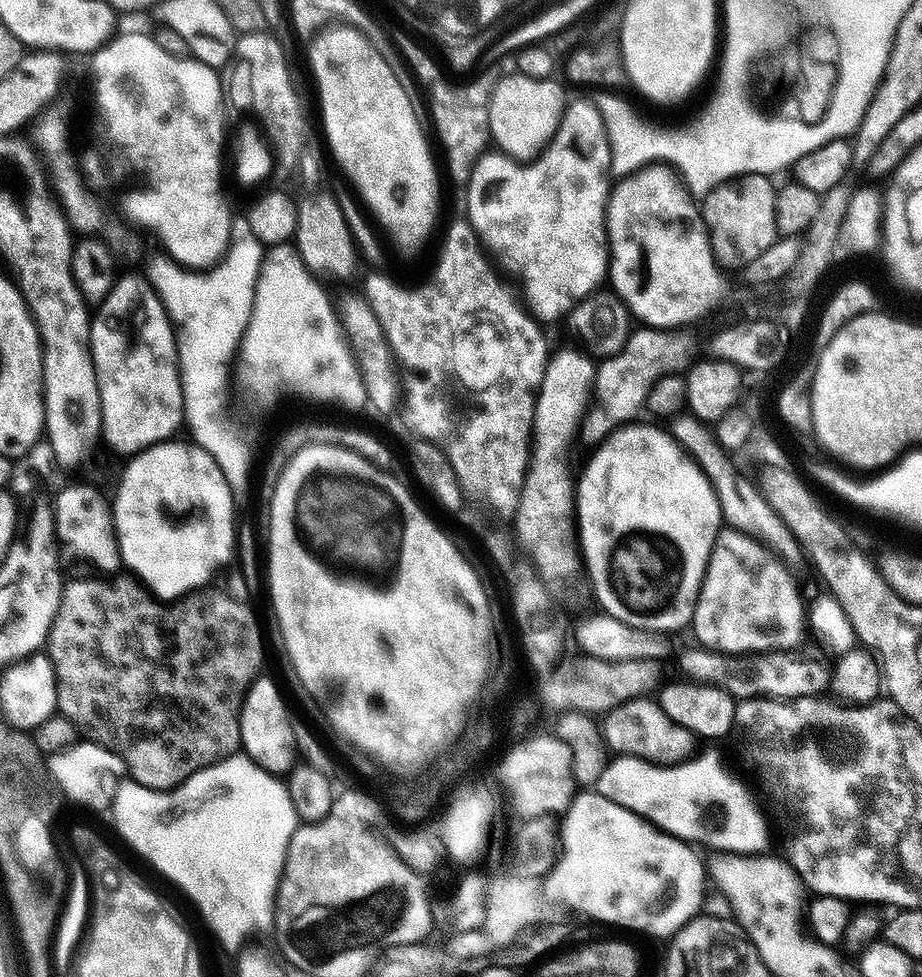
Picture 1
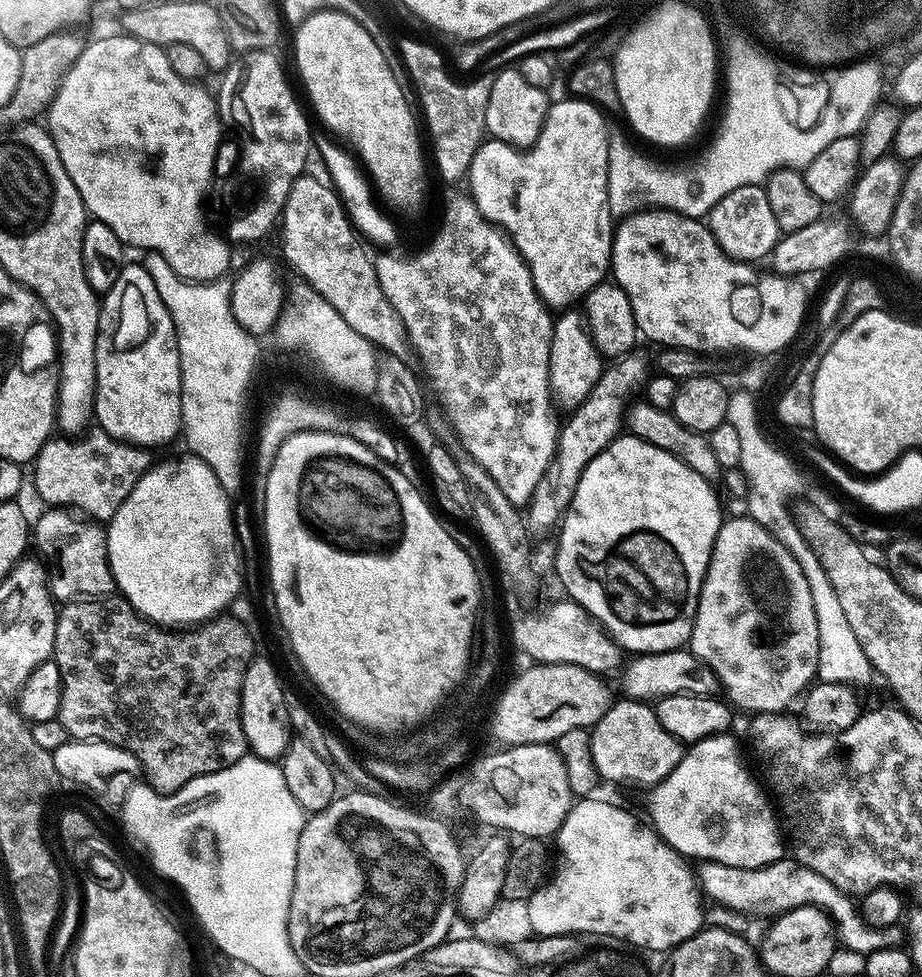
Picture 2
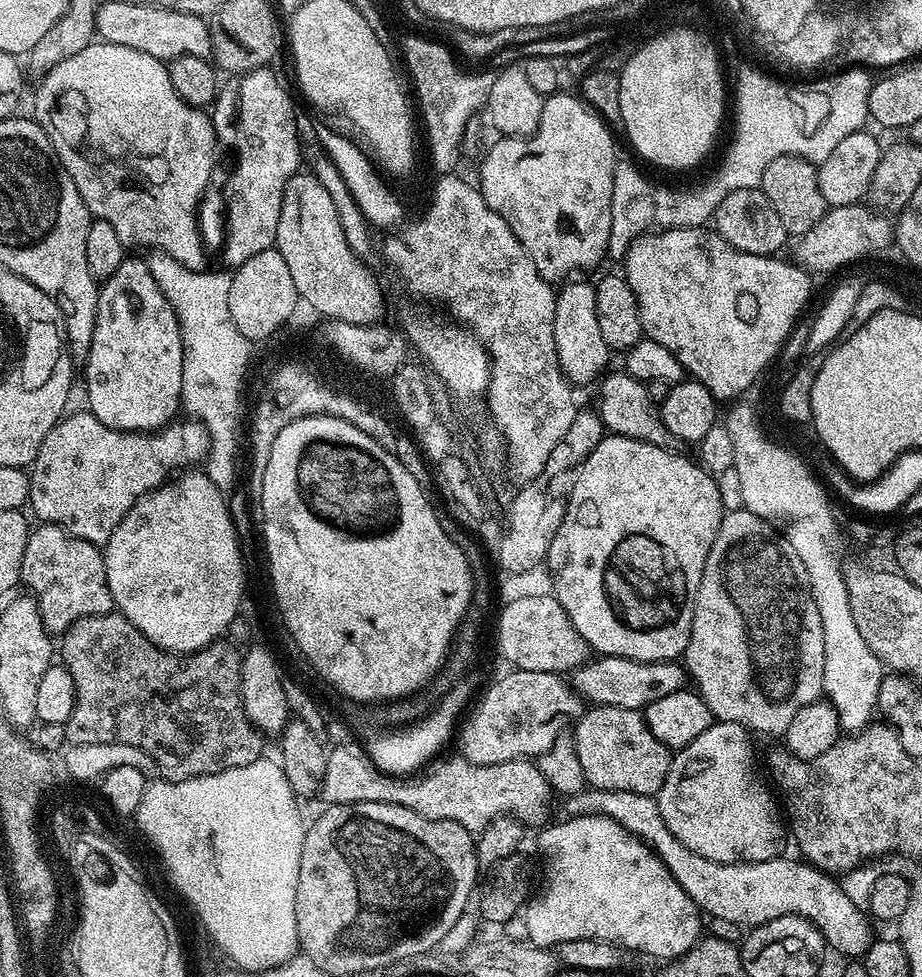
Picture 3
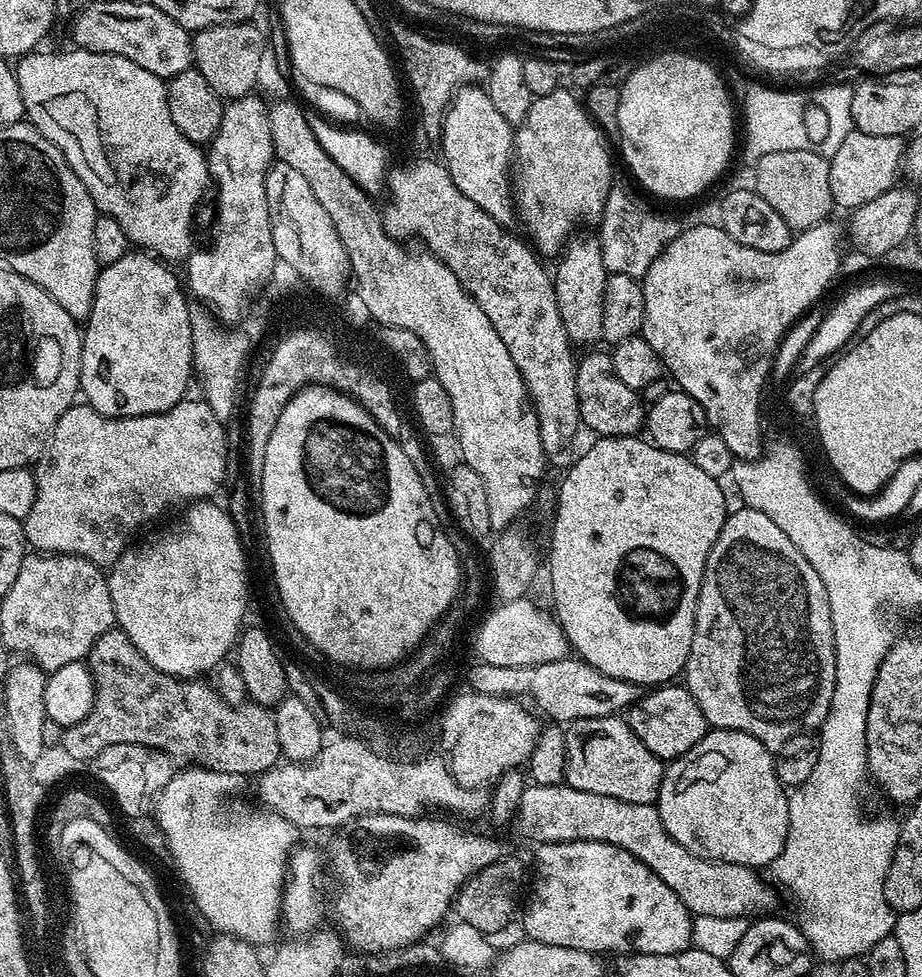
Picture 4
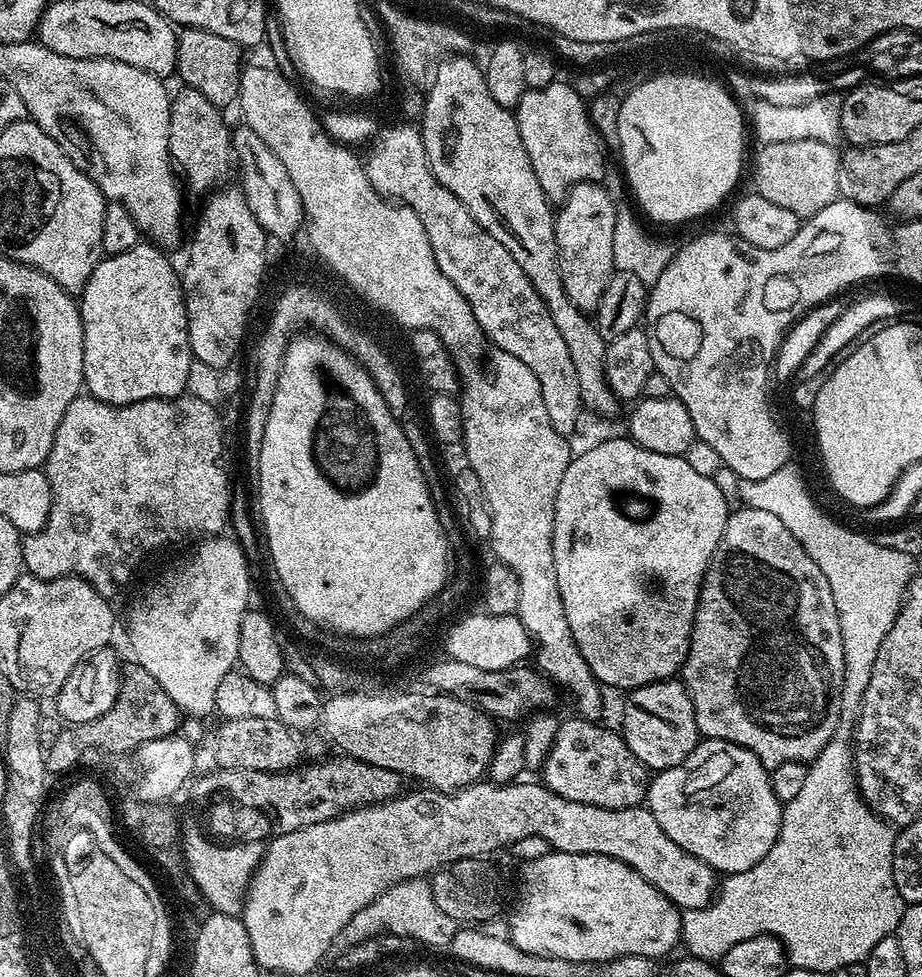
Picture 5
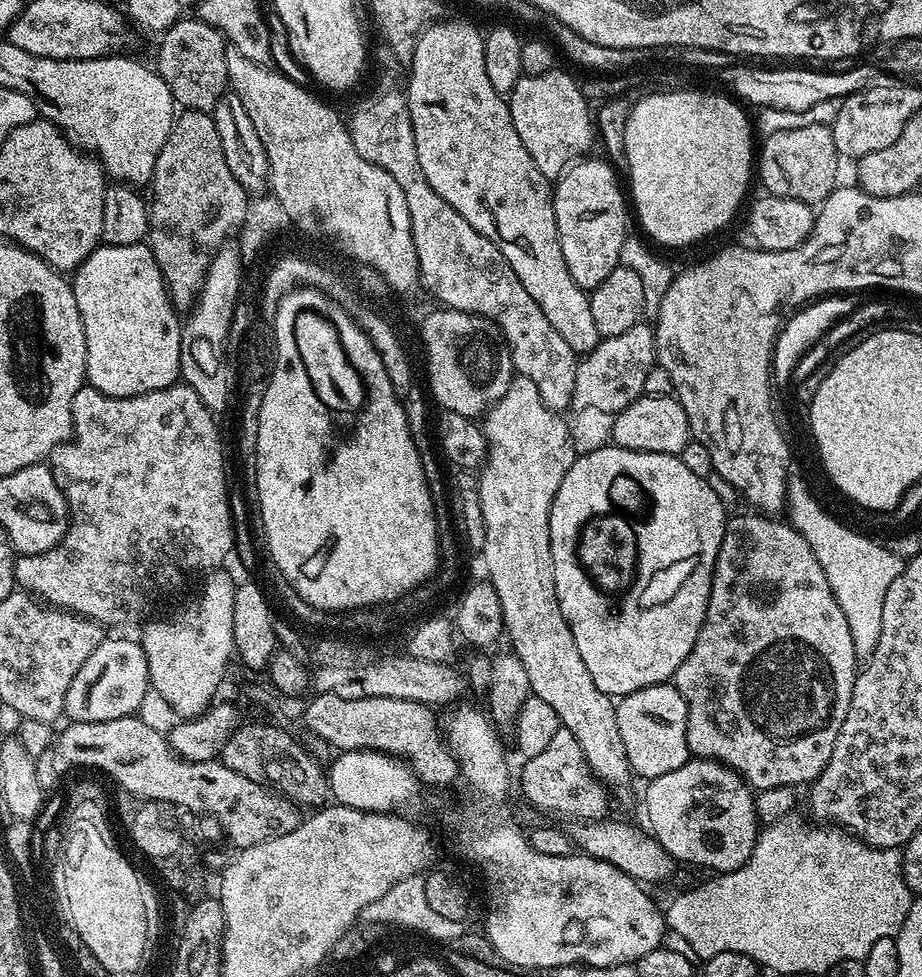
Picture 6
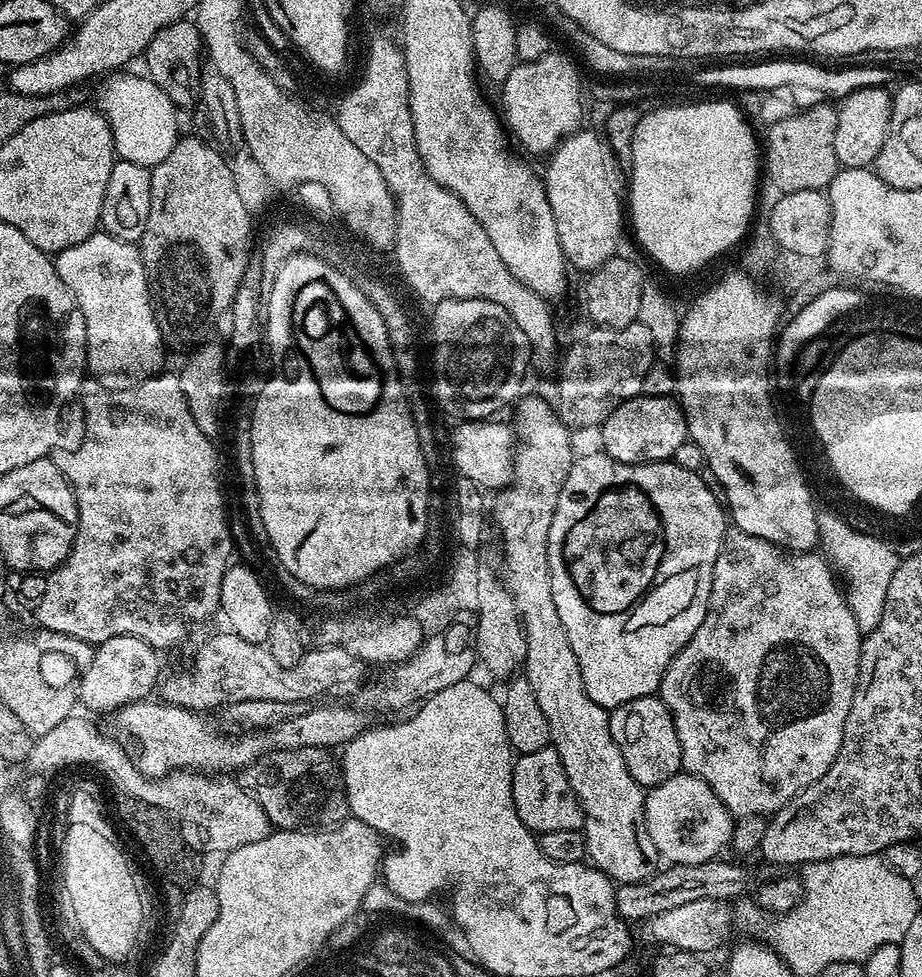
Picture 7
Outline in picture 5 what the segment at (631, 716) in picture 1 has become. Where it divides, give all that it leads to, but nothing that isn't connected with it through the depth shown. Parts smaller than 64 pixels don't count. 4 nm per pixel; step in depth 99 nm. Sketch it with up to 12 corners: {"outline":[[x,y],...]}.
{"outline":[[561,719],[545,788],[603,808],[645,803],[650,783],[619,731]]}

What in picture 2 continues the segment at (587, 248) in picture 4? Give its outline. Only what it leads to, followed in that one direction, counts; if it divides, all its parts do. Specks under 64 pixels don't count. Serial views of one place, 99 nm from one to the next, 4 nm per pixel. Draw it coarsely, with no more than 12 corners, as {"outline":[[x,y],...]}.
{"outline":[[579,311],[555,317],[551,397],[574,410],[606,364]]}

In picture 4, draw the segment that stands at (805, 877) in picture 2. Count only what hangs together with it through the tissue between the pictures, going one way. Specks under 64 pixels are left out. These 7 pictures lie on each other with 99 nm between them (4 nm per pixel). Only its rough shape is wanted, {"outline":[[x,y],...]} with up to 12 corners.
{"outline":[[525,787],[514,824],[540,844],[634,854],[693,917],[756,918],[757,869],[674,842],[656,804]]}

